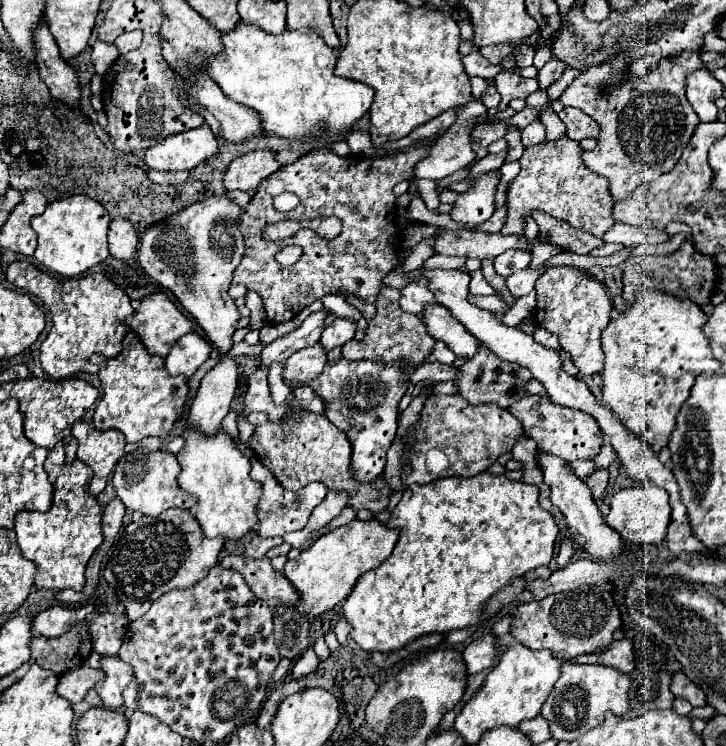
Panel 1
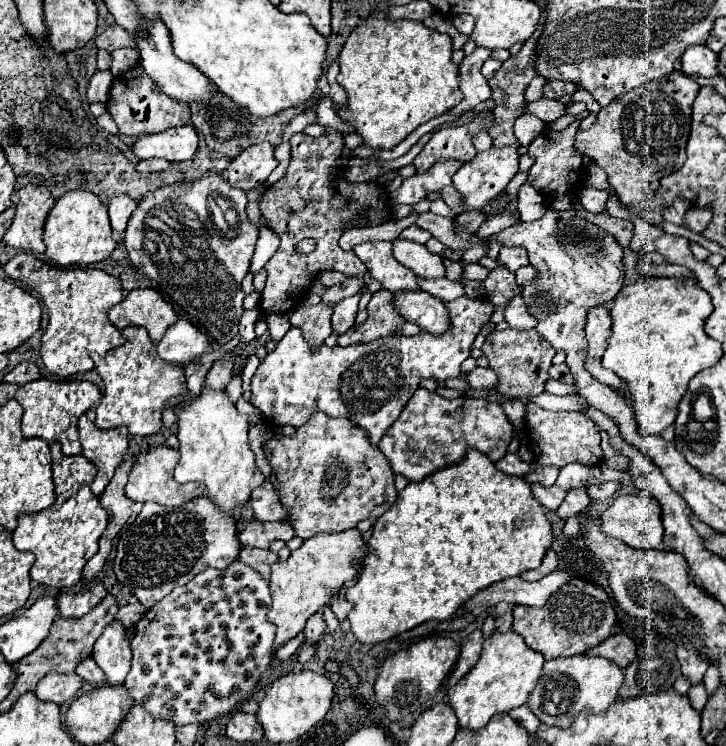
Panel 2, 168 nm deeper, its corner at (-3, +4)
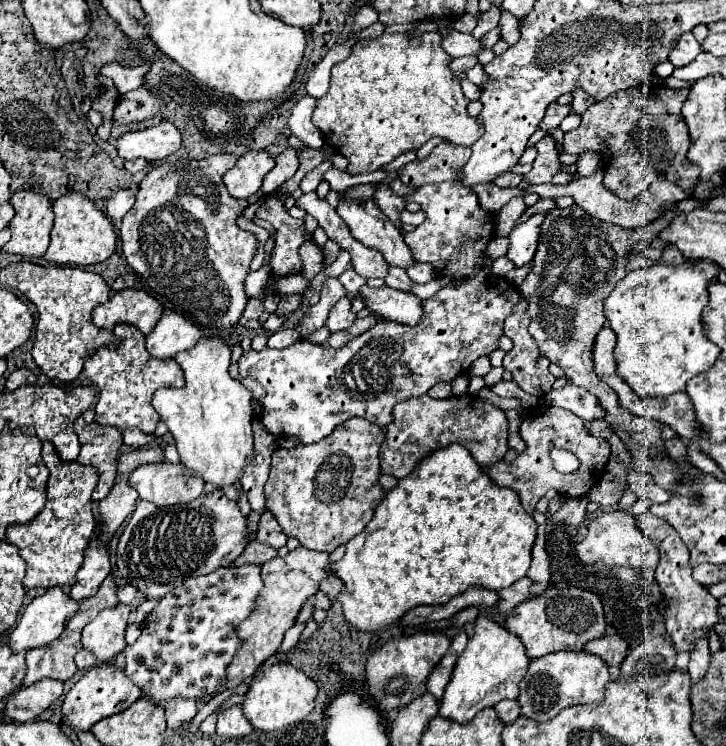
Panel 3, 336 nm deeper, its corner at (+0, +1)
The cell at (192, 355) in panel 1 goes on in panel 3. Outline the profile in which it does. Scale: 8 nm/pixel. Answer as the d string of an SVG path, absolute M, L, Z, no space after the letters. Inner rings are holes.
M164 311L152 333L146 335L146 347L152 357L168 359L180 351L192 349L200 337L200 329L182 313Z

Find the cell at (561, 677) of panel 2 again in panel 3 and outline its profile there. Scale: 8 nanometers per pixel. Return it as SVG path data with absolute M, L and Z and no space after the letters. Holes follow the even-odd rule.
M564 651L550 653L530 661L524 679L520 681L518 703L522 707L522 715L534 721L548 721L558 715L564 707L600 703L604 699L604 687L610 681L608 665L586 651Z

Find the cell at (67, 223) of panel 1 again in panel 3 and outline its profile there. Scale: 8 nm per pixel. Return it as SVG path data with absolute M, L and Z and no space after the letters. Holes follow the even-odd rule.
M68 193L54 201L54 227L50 235L50 247L44 255L48 263L58 265L94 265L108 259L117 250L118 236L114 225L90 199L78 193Z

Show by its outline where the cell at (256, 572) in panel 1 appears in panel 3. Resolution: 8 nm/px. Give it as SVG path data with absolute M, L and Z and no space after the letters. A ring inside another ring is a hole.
M252 541L252 543L248 543L246 545L246 549L242 551L242 555L234 561L234 565L244 565L244 563L256 563L256 565L264 565L266 561L270 561L270 559L274 559L278 553L276 553L276 549L272 549L272 547L268 547L268 545L262 545L262 543L258 543L258 541Z

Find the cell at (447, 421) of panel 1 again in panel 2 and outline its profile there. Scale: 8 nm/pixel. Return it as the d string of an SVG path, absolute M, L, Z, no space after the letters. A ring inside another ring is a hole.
M419 388L401 416L387 428L379 448L389 458L395 474L403 474L409 482L421 482L437 470L459 464L467 450L479 450L497 462L507 454L511 440L513 426L497 402L483 398L445 400L435 392Z

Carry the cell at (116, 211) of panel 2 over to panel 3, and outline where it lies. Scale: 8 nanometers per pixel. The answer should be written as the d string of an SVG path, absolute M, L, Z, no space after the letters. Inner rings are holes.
M124 189L124 191L118 191L114 193L108 203L106 203L106 215L112 219L112 221L120 221L128 209L132 209L134 205L134 191L132 189Z

